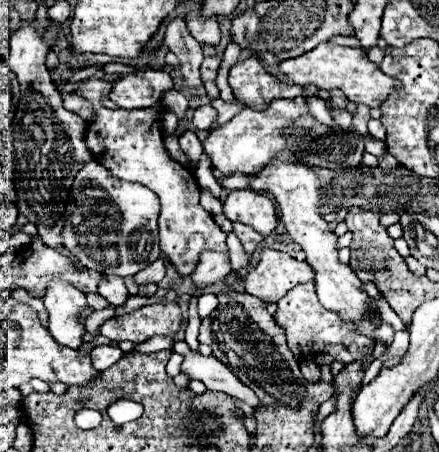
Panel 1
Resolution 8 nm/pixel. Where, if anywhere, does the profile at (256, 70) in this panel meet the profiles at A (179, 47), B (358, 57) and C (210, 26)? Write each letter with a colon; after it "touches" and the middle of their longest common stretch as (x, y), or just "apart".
A: apart
B: touches (295, 83)
C: apart

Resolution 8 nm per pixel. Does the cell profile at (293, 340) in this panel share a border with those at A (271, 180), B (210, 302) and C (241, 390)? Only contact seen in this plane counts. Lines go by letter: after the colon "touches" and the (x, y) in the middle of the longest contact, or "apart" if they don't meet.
A: touches (340, 315)
B: apart
C: apart

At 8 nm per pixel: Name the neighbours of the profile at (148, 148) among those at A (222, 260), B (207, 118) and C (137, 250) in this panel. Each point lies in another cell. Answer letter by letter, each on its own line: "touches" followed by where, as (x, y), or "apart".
A: touches (207, 250)
B: apart
C: touches (142, 185)

